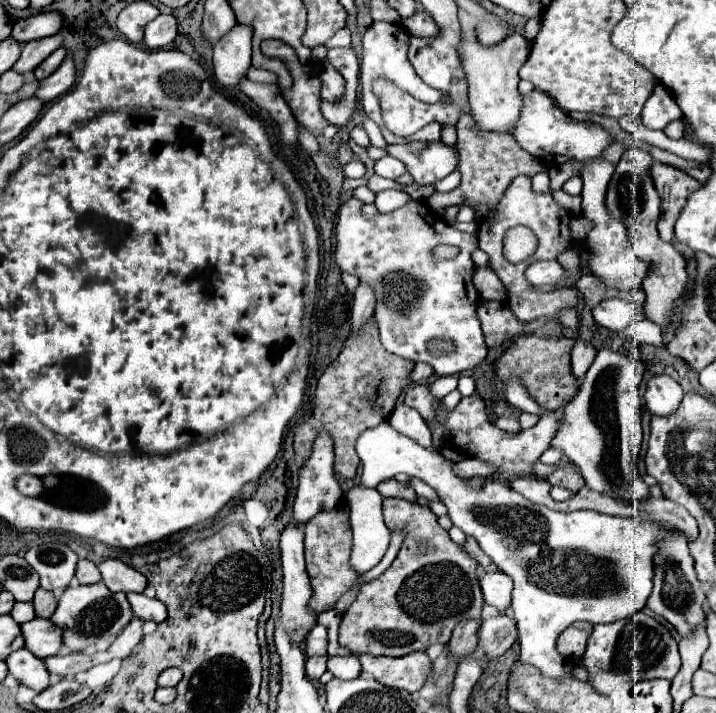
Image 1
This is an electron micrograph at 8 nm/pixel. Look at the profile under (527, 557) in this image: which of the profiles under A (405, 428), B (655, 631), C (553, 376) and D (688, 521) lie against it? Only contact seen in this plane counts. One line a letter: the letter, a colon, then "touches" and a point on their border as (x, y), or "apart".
A: touches (408, 437)
B: touches (620, 618)
C: apart
D: touches (649, 520)

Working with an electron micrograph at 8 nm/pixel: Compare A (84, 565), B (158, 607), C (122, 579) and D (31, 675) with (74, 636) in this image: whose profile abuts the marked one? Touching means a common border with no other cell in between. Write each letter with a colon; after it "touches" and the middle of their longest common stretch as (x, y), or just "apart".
A: touches (87, 583)
B: touches (129, 604)
C: touches (111, 590)
D: apart

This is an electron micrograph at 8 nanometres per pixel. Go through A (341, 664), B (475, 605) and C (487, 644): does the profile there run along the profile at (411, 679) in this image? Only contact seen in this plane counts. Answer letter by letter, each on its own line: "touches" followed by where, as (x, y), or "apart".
A: touches (360, 662)
B: touches (389, 655)
C: apart

